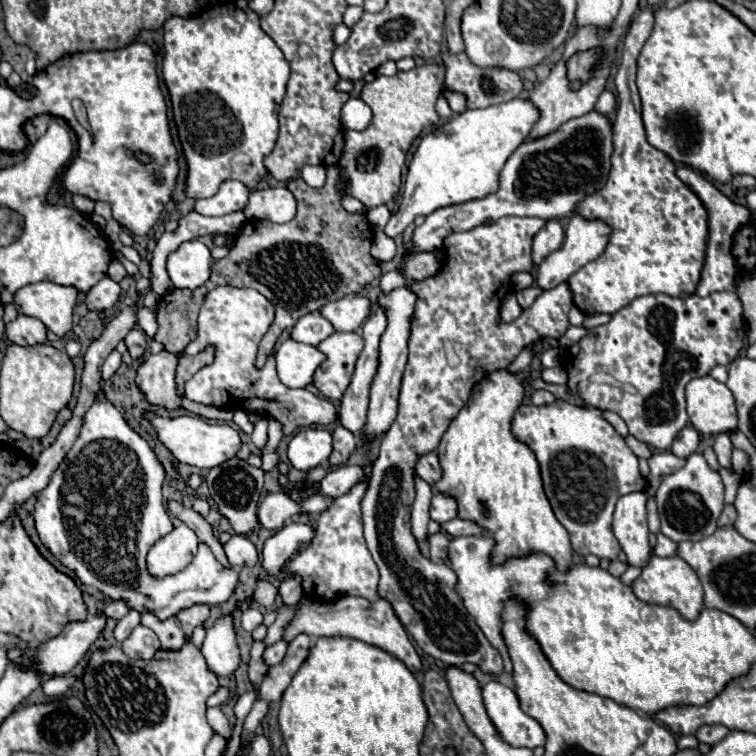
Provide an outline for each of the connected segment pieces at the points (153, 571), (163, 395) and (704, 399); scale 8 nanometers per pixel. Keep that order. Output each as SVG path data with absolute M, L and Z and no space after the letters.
M176 526L170 534L162 536L148 552L146 568L154 578L164 578L180 572L190 564L198 548L198 536L186 526Z
M170 352L150 354L142 360L136 382L146 394L146 400L154 406L164 406L170 410L180 408L180 398L176 394L176 364L178 358Z
M710 374L688 382L686 404L690 424L700 434L722 434L736 430L736 406L730 388Z

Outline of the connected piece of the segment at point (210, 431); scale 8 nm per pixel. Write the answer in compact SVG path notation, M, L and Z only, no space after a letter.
M144 410L142 416L156 432L158 442L166 446L172 456L182 464L190 464L200 470L210 470L230 460L230 456L236 456L240 450L240 436L228 424L212 424L200 416L160 416L152 410Z

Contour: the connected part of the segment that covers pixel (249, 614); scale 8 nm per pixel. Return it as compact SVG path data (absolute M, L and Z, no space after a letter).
M248 608L242 612L242 628L246 632L252 632L256 626L262 624L262 612L256 608Z

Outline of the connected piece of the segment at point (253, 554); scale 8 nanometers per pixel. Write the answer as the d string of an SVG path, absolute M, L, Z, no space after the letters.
M232 534L224 544L224 552L228 556L230 566L254 566L258 562L258 552L254 544L244 534Z

